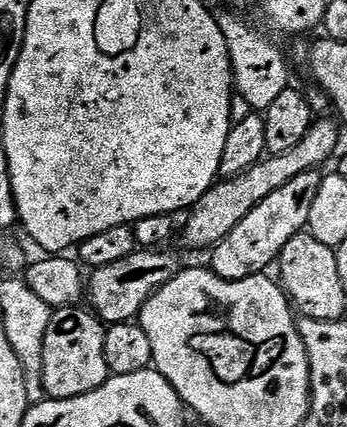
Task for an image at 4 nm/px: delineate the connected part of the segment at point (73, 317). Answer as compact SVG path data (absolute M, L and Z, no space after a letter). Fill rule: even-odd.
M85 307L53 309L43 344L42 378L49 399L76 398L96 390L105 380L110 379L112 373L104 358L106 330L107 325Z

